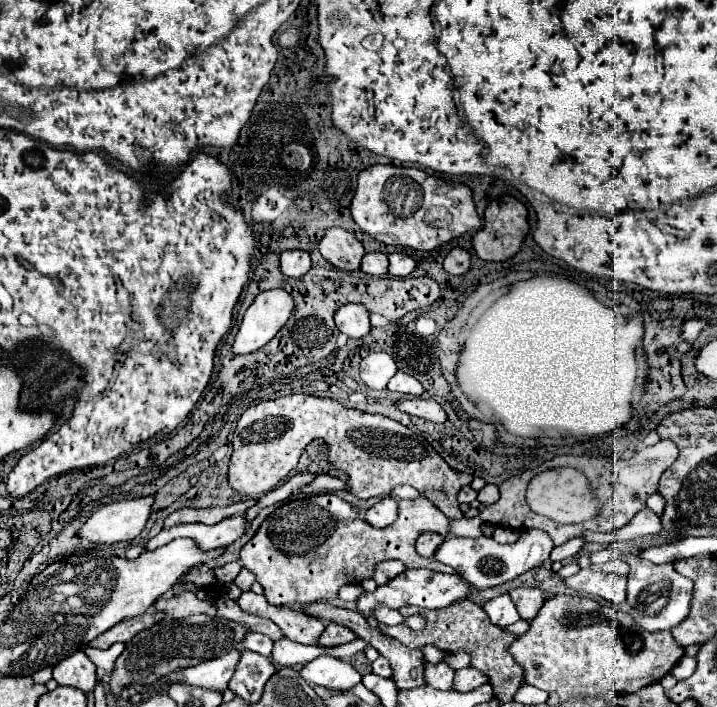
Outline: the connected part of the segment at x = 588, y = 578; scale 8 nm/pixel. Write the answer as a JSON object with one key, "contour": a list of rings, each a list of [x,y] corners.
{"contour":[[[586,568],[566,578],[564,584],[574,594],[580,594],[580,596],[602,598],[612,604],[620,604],[626,600],[626,578],[616,574],[604,574],[604,572],[594,572]]]}

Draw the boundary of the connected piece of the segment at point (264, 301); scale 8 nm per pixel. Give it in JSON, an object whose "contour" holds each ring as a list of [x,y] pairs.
{"contour":[[[272,288],[260,292],[242,318],[232,350],[236,354],[248,354],[262,348],[284,328],[294,310],[296,302],[286,290]]]}

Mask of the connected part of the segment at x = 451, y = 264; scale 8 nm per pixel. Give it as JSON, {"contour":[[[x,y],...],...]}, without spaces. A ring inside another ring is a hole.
{"contour":[[[454,248],[444,258],[444,270],[450,274],[466,274],[470,270],[470,254],[464,248]]]}

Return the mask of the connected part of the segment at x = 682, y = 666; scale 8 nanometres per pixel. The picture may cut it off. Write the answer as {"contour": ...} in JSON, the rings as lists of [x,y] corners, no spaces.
{"contour":[[[684,656],[684,658],[680,660],[680,664],[676,664],[676,666],[672,668],[670,674],[672,674],[676,680],[684,680],[684,678],[692,676],[694,668],[696,668],[696,658],[688,658],[688,656]]]}

